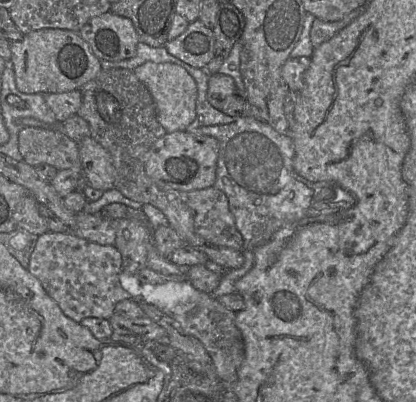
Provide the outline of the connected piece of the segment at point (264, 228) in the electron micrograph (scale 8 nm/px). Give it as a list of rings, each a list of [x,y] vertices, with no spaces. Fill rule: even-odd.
[[[139,42],[137,44],[137,48],[136,48],[136,54],[129,59],[125,59],[125,60],[121,60],[121,61],[107,61],[107,60],[103,60],[101,61],[101,67],[103,70],[110,70],[110,69],[118,69],[118,68],[125,68],[125,69],[129,69],[129,70],[134,70],[137,66],[143,64],[146,61],[153,61],[153,62],[168,62],[168,63],[174,63],[177,64],[181,67],[183,67],[191,76],[192,78],[195,80],[196,82],[196,86],[197,86],[197,99],[196,99],[196,117],[195,119],[186,127],[186,131],[191,133],[191,134],[196,134],[196,135],[207,135],[207,136],[212,136],[214,137],[218,143],[219,143],[219,153],[218,153],[218,160],[217,160],[217,168],[216,168],[216,180],[214,183],[214,187],[221,190],[227,197],[228,199],[228,203],[229,203],[229,209],[234,217],[235,220],[235,225],[236,228],[238,229],[238,231],[240,232],[240,234],[243,237],[243,241],[244,241],[244,246],[242,249],[242,253],[243,256],[245,257],[244,260],[244,264],[237,269],[230,269],[230,270],[226,270],[224,275],[221,276],[220,278],[220,284],[219,286],[216,288],[216,290],[213,293],[210,293],[210,295],[212,295],[214,298],[219,298],[222,295],[225,294],[231,294],[231,293],[235,293],[236,289],[235,289],[235,283],[241,278],[243,277],[254,265],[254,254],[253,251],[254,249],[267,242],[268,240],[271,239],[271,237],[273,236],[273,234],[280,229],[282,226],[291,223],[291,222],[295,222],[301,218],[304,217],[317,217],[317,216],[328,216],[328,215],[333,215],[336,212],[339,212],[343,209],[342,205],[345,204],[345,201],[349,201],[349,204],[352,205],[353,199],[345,192],[342,190],[338,190],[337,189],[337,198],[334,197],[334,193],[336,193],[336,189],[333,189],[333,183],[327,183],[327,182],[311,182],[306,180],[305,178],[301,177],[300,175],[298,175],[294,169],[293,169],[293,158],[294,158],[294,145],[293,145],[293,141],[292,141],[292,137],[290,136],[289,133],[279,133],[277,132],[270,124],[268,124],[266,121],[262,121],[260,119],[255,119],[253,117],[249,117],[249,116],[239,116],[239,117],[233,117],[233,116],[229,116],[225,113],[223,113],[222,111],[216,109],[215,107],[213,107],[207,100],[207,88],[208,88],[208,79],[209,79],[209,75],[204,71],[204,69],[201,68],[195,68],[192,67],[190,65],[188,65],[187,63],[181,61],[180,59],[178,59],[177,57],[174,57],[173,55],[171,55],[167,49],[165,48],[165,46],[162,47],[152,47],[148,44],[145,44],[143,42]],[[317,200],[330,200],[330,201],[338,201],[340,206],[340,209],[338,209],[336,212],[333,213],[327,213],[325,215],[322,215],[322,211],[318,211],[316,209],[314,209],[314,203]]]

